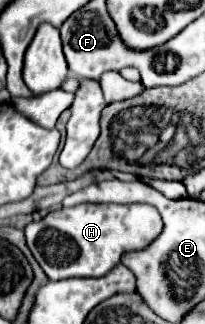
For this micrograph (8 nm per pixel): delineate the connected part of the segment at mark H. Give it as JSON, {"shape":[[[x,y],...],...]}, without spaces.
{"shape":[[[78,204],[52,210],[46,218],[30,222],[24,228],[26,244],[48,280],[104,276],[120,262],[124,252],[142,250],[160,232],[162,218],[148,204]]]}

